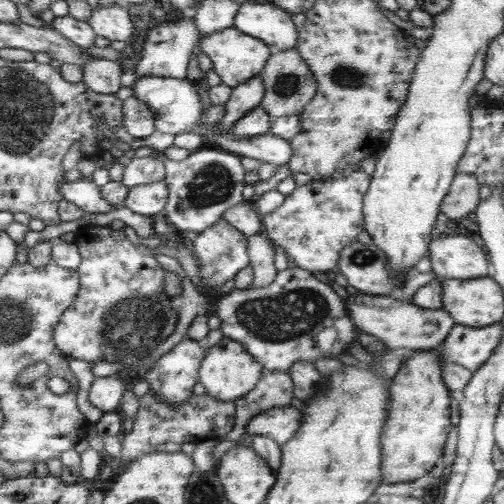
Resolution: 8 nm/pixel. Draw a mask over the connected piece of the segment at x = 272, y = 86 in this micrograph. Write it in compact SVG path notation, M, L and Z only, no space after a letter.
M293 48L272 53L267 57L262 72L258 75L264 86L264 93L259 103L271 119L287 115L297 115L302 108L313 98L316 91L316 82L311 72L304 64L304 60Z

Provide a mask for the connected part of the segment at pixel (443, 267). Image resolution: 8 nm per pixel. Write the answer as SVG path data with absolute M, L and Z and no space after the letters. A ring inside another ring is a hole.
M457 231L430 240L426 254L437 279L475 280L490 276L490 265L481 248Z

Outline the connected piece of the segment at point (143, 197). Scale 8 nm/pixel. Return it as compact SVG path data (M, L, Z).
M165 180L134 186L130 188L124 206L137 214L158 216L159 212L166 208L169 193Z

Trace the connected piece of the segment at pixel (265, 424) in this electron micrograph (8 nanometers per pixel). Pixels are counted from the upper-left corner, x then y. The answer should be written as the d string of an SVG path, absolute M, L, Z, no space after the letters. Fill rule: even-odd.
M292 406L275 407L252 416L244 432L267 436L278 445L293 437L301 422L302 412Z

